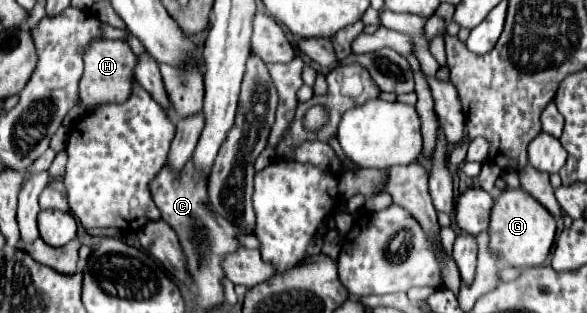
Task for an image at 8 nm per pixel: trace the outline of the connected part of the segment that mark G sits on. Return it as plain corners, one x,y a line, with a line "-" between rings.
506,187
494,197
494,207
490,215
490,247
502,255
506,265
512,267
534,267
542,265
548,257
556,233
556,219
550,211
538,203
524,189

